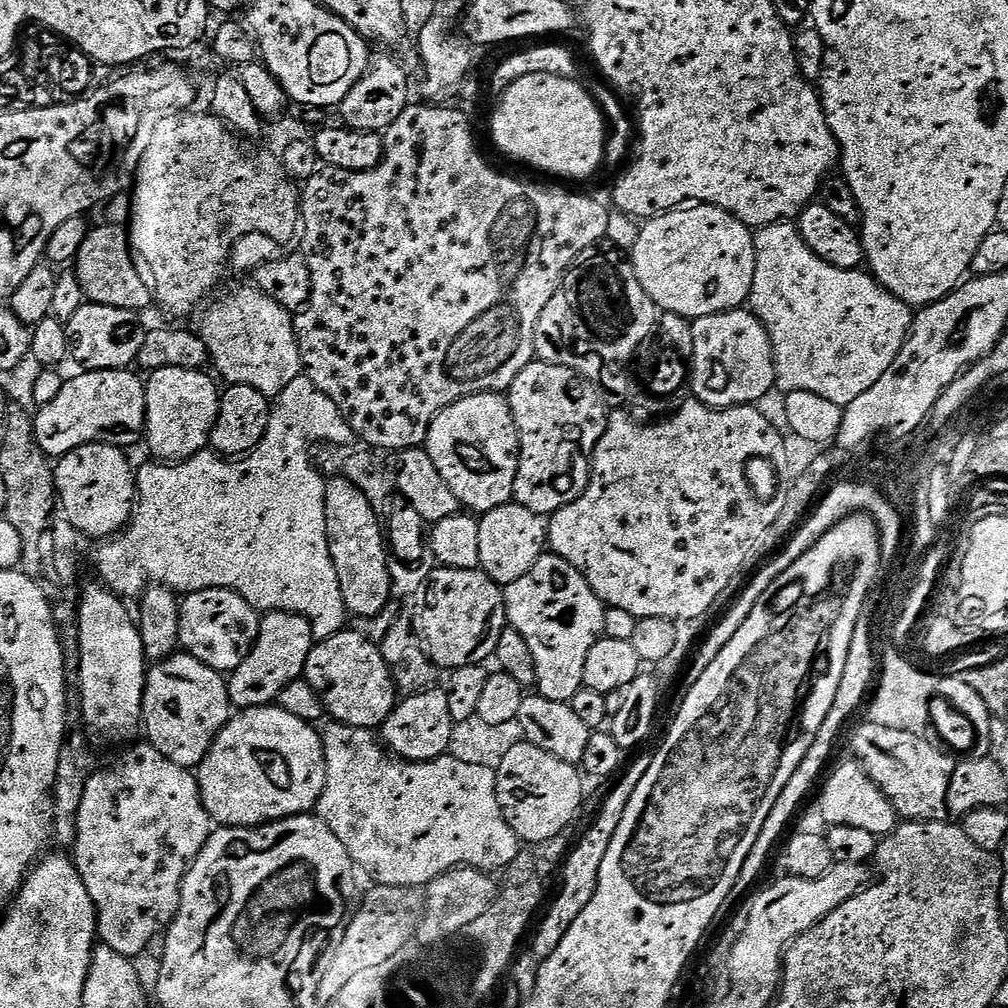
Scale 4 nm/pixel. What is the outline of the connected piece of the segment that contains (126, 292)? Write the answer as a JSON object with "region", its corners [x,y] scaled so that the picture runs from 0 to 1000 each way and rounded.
{"region":[[[106,220],[100,223],[100,226],[92,225],[88,229],[86,236],[75,250],[73,259],[73,269],[83,289],[84,299],[89,302],[124,306],[136,312],[142,311],[142,306],[147,301],[149,303],[152,301],[153,291],[144,271],[133,257],[126,229],[122,225]]]}

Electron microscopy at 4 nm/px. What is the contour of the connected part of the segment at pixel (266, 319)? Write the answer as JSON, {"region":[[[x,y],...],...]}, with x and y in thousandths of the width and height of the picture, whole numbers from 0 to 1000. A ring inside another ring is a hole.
{"region":[[[249,285],[234,286],[230,294],[222,294],[219,298],[211,297],[197,311],[198,318],[192,322],[192,328],[200,335],[200,339],[204,339],[209,364],[211,366],[214,364],[222,372],[223,382],[252,383],[252,387],[256,387],[262,393],[273,395],[280,387],[284,387],[284,383],[288,383],[288,379],[292,379],[292,375],[300,369],[294,328],[290,322],[292,313],[280,304],[276,304],[276,300],[272,300],[272,296],[258,289],[257,285]]]}

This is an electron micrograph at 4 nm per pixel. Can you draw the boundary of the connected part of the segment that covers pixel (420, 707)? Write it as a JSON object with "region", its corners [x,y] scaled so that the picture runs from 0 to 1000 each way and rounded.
{"region":[[[430,681],[420,687],[402,689],[394,697],[387,712],[377,719],[375,730],[390,750],[414,758],[445,749],[448,721],[444,709],[444,688],[439,682]]]}

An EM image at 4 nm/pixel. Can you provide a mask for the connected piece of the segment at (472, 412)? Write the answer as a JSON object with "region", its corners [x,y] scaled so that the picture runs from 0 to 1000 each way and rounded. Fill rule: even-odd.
{"region":[[[475,389],[442,403],[442,407],[436,409],[425,424],[423,447],[427,450],[427,458],[435,462],[435,470],[438,470],[442,482],[446,482],[450,494],[454,494],[456,501],[465,509],[479,510],[499,500],[509,499],[508,487],[516,457],[516,436],[503,392]]]}

